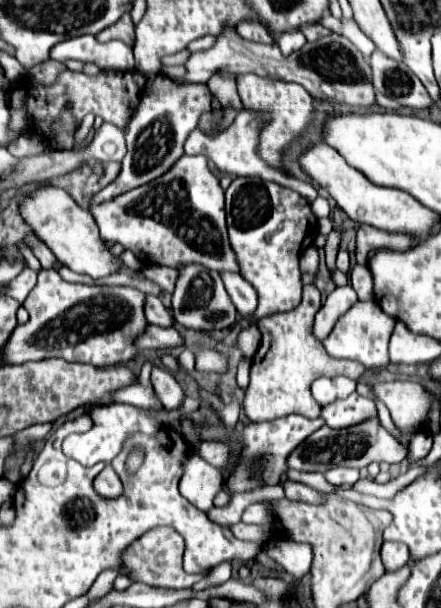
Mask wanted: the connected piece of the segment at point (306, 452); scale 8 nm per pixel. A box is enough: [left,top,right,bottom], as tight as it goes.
[287,418,405,472]

